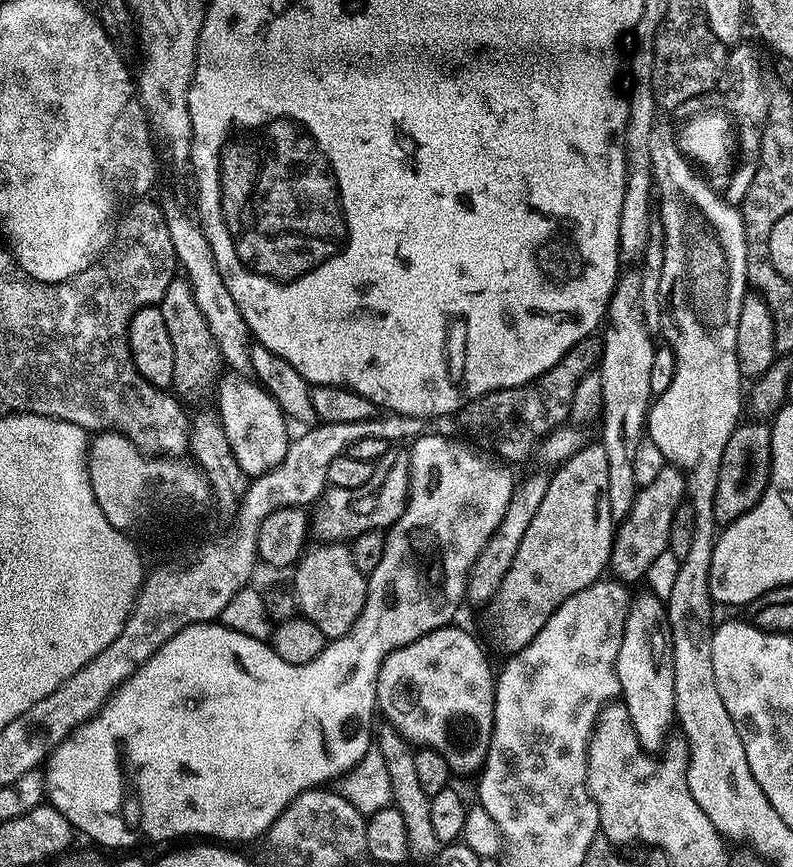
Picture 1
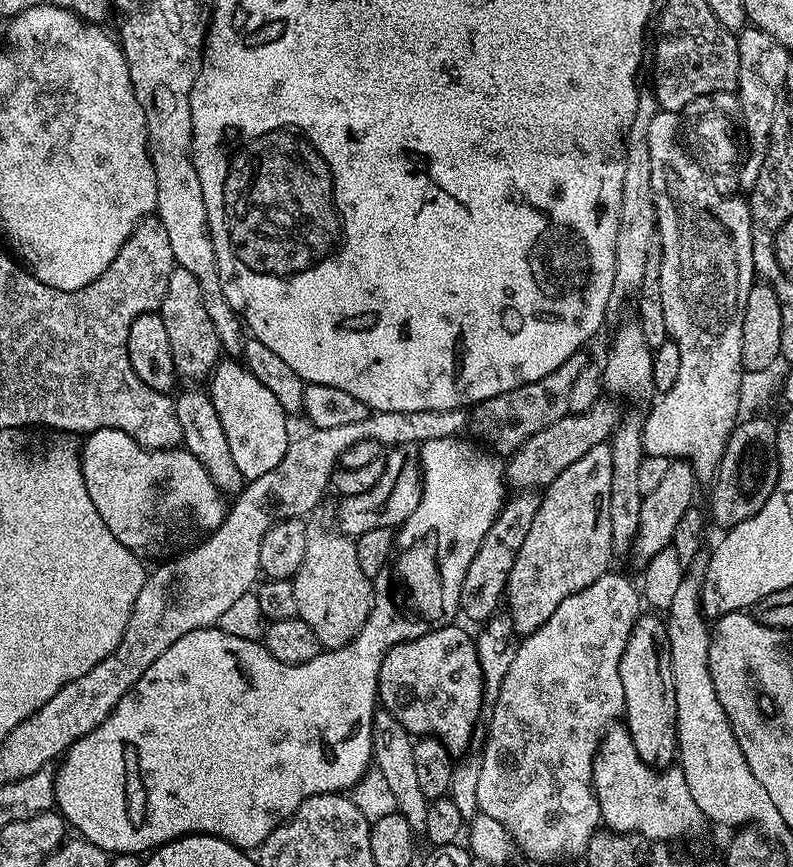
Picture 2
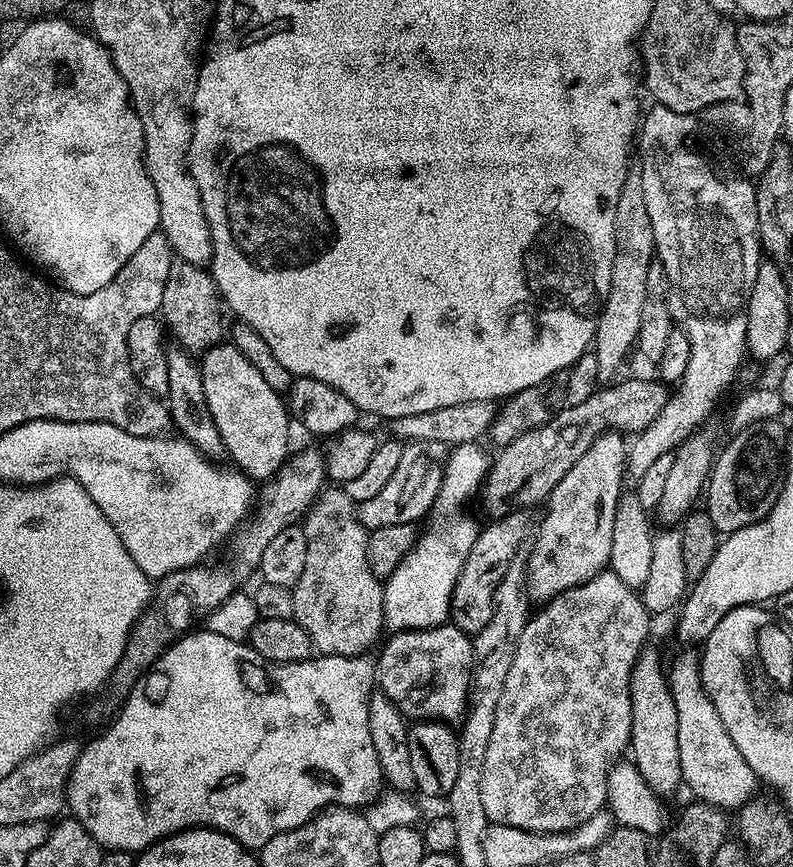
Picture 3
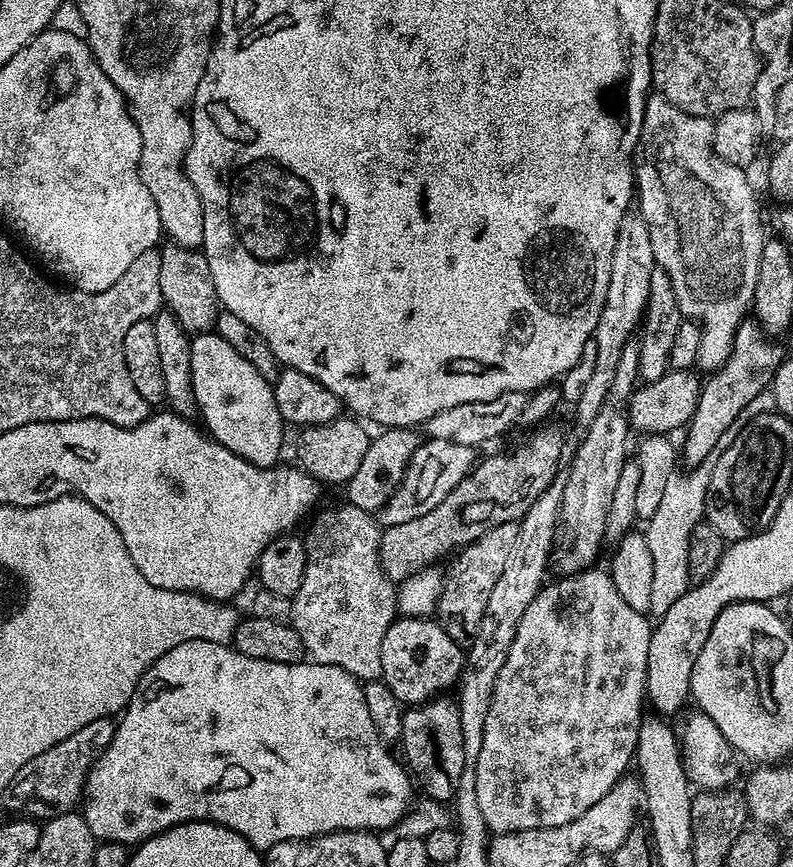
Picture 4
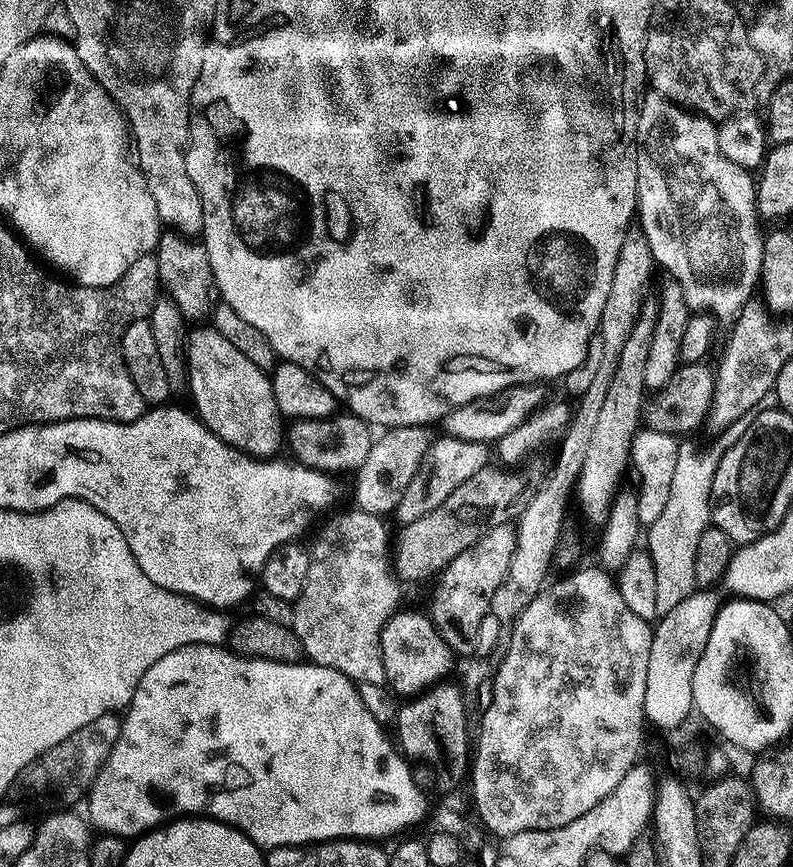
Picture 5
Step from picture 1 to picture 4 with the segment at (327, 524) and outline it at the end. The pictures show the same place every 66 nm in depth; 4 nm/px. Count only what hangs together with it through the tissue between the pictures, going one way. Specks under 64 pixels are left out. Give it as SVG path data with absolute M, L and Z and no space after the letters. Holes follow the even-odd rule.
M425 439L410 458L410 466L392 497L384 503L378 513L378 520L384 528L402 526L402 522L411 522L413 518L422 518L422 514L430 514L462 482L468 477L478 460L477 449L470 446L458 446L458 442L442 442Z

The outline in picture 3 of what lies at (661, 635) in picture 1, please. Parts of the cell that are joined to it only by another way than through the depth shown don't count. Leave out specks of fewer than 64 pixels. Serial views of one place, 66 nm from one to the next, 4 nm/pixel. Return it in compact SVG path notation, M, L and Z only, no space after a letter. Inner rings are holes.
M645 646L632 667L630 702L632 706L632 738L630 760L642 774L650 791L667 798L676 787L681 787L680 755L678 754L678 710L674 706L668 685L670 676L666 664L660 661L660 652Z

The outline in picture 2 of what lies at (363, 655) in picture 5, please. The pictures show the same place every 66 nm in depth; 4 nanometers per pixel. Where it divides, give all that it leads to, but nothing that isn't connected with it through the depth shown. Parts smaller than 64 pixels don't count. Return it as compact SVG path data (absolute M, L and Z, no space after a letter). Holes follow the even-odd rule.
M324 502L307 517L306 558L302 558L302 566L290 580L297 598L296 615L318 634L324 650L351 644L372 609L373 581L358 566L356 541L340 531L333 520L333 509Z

